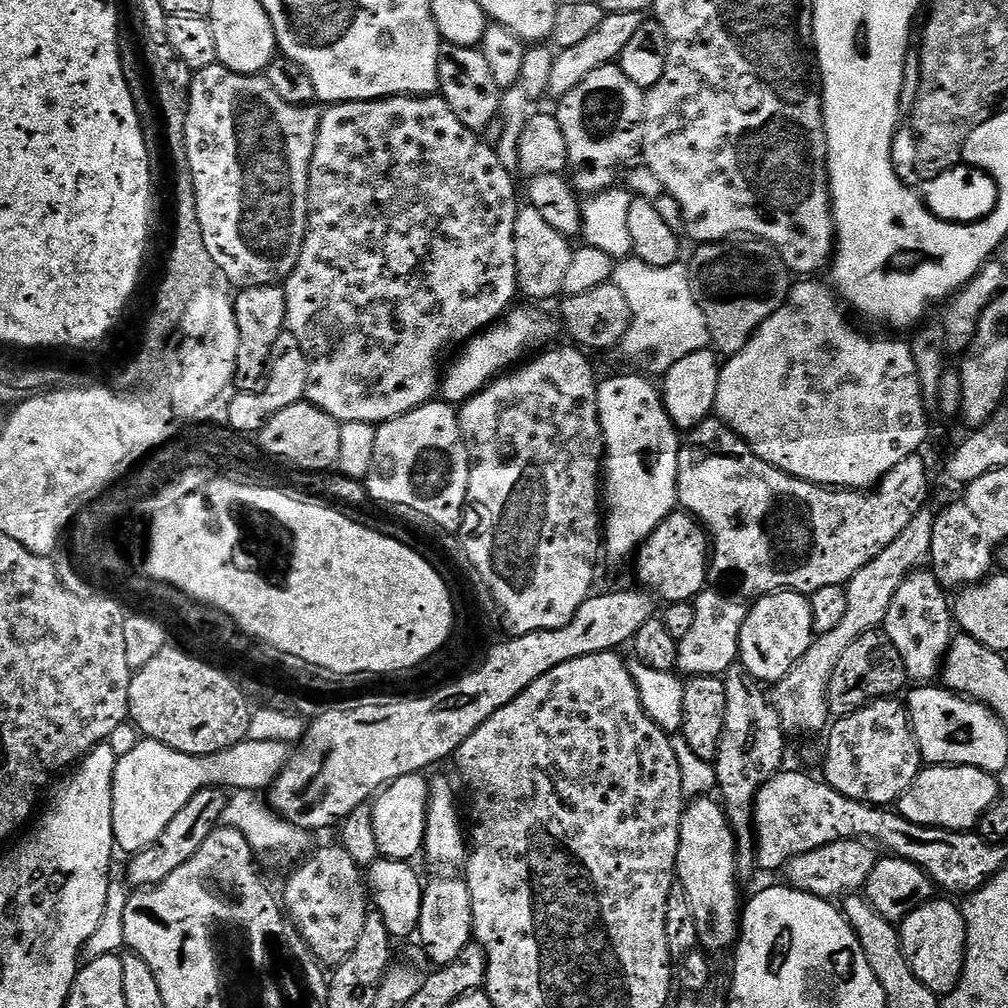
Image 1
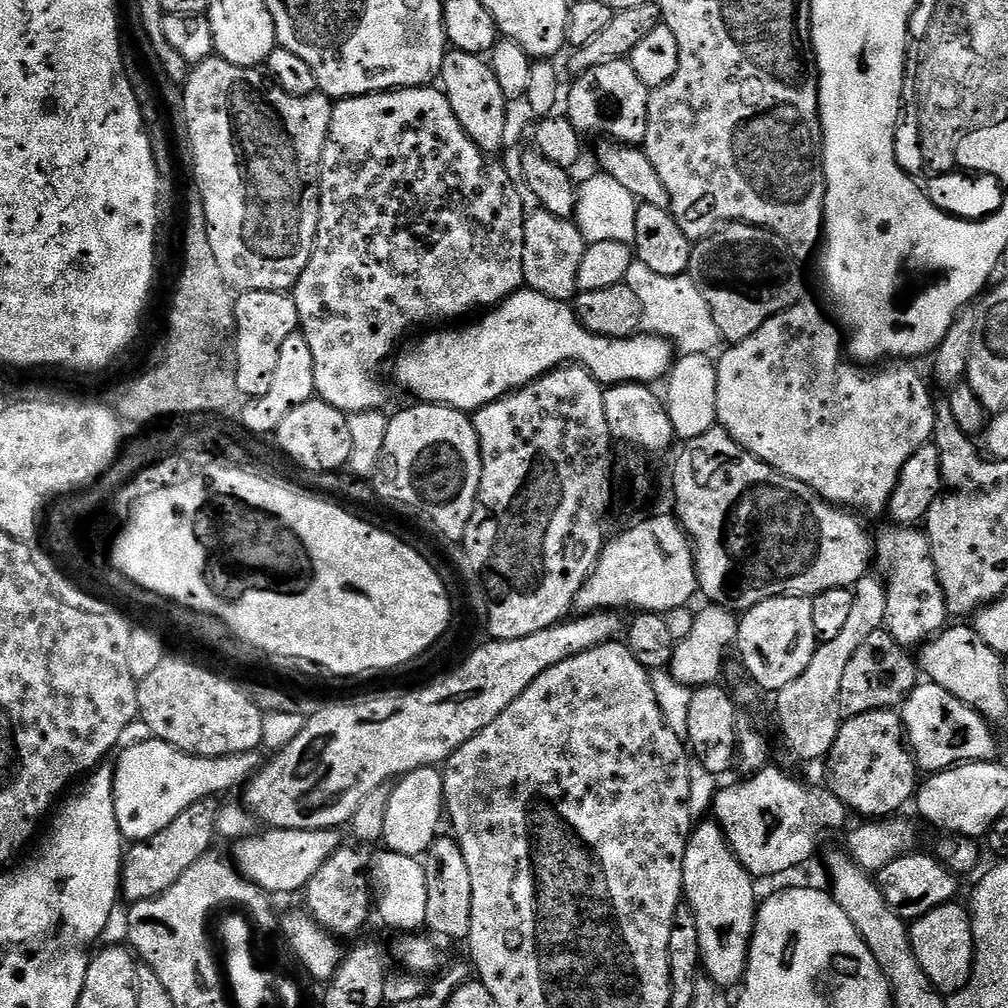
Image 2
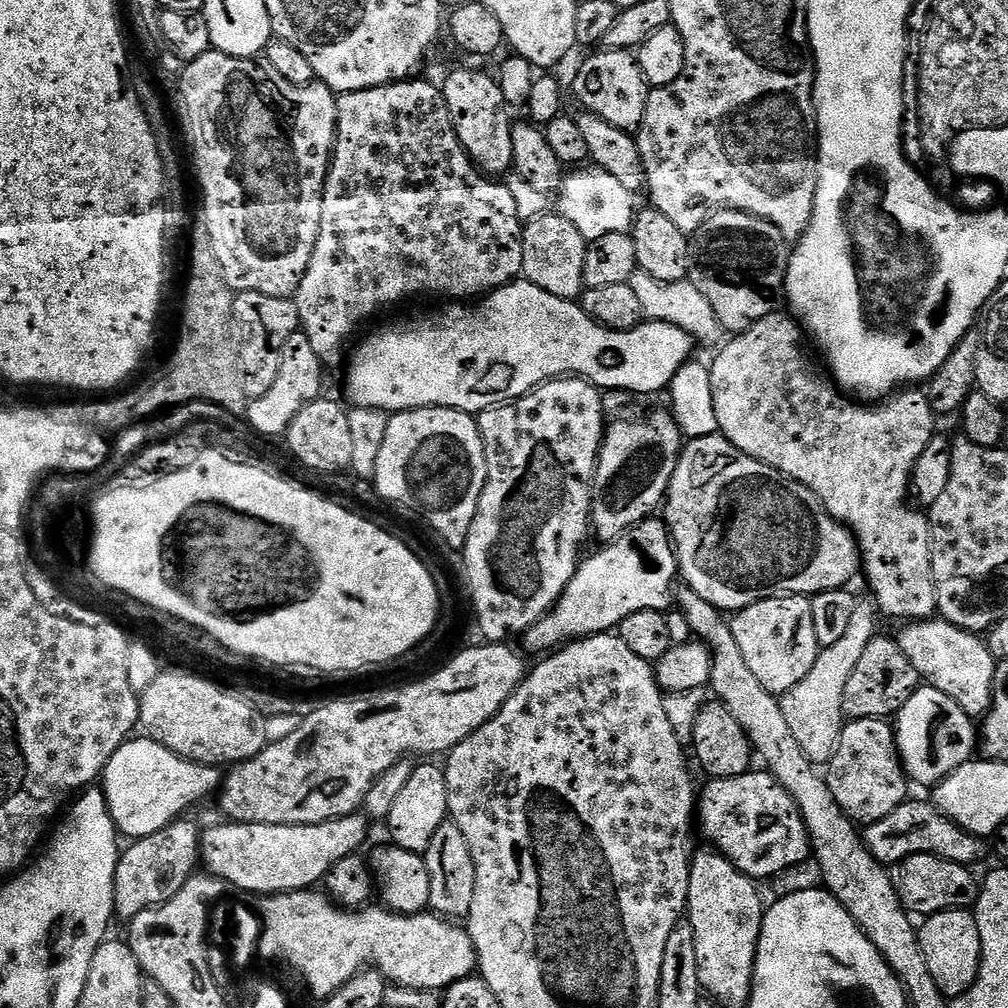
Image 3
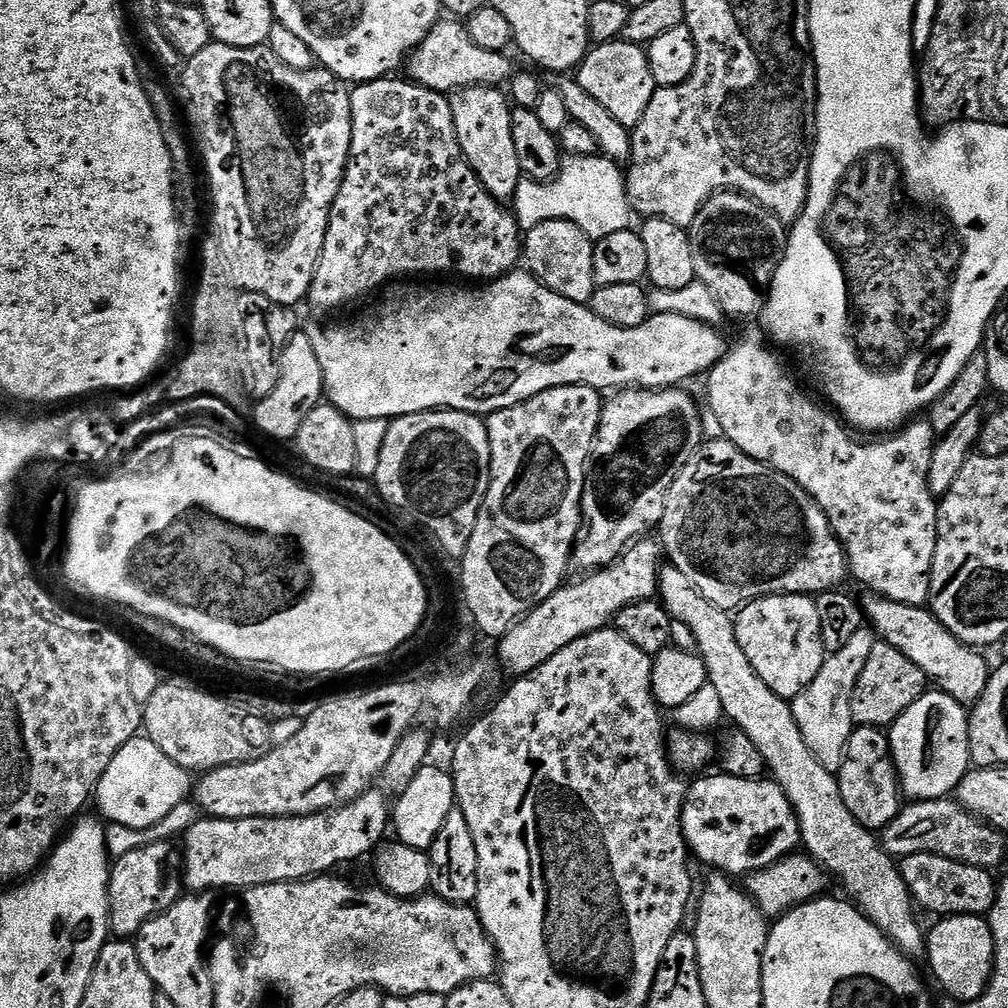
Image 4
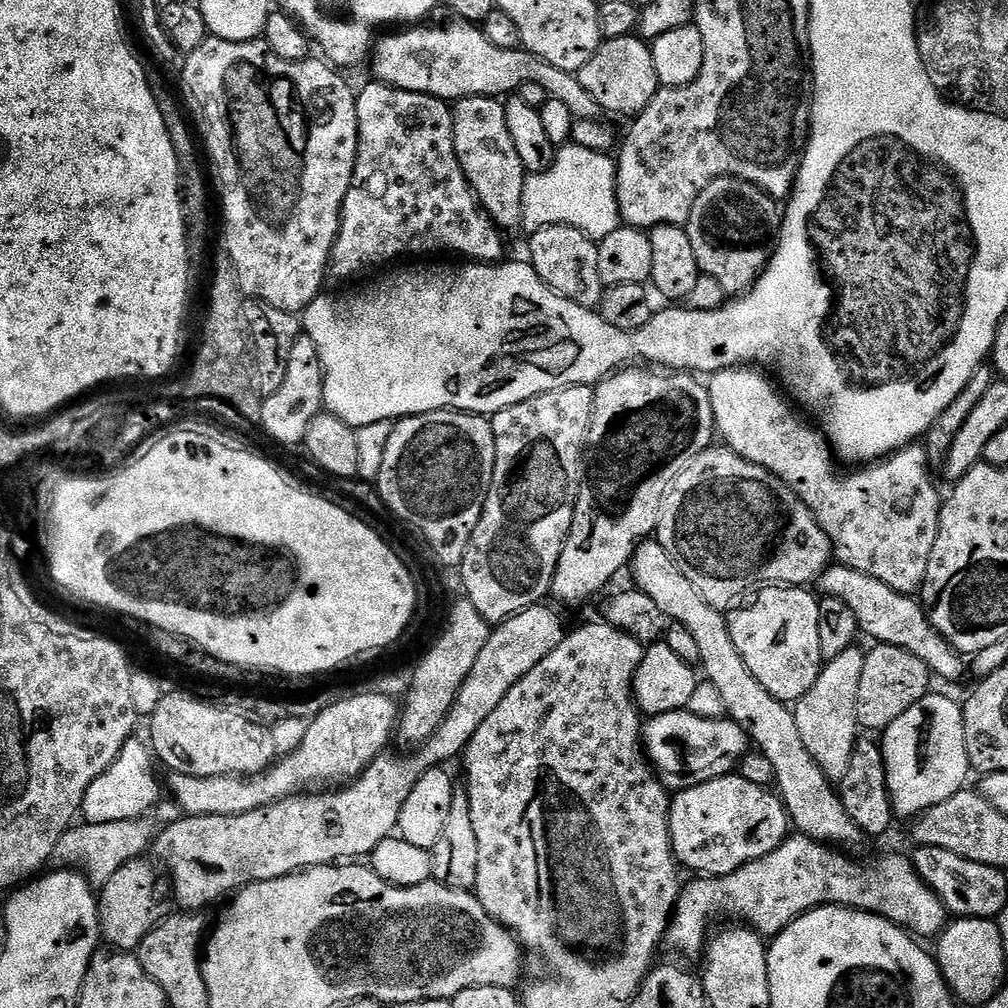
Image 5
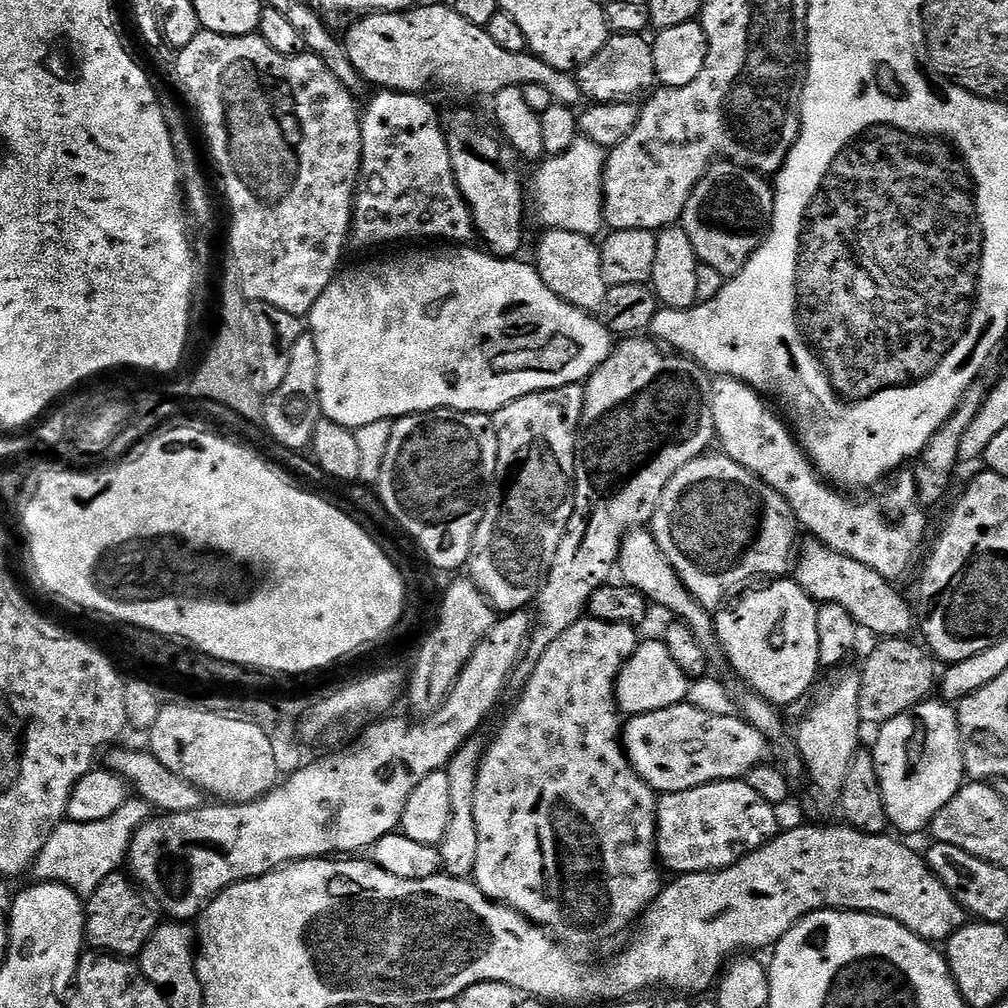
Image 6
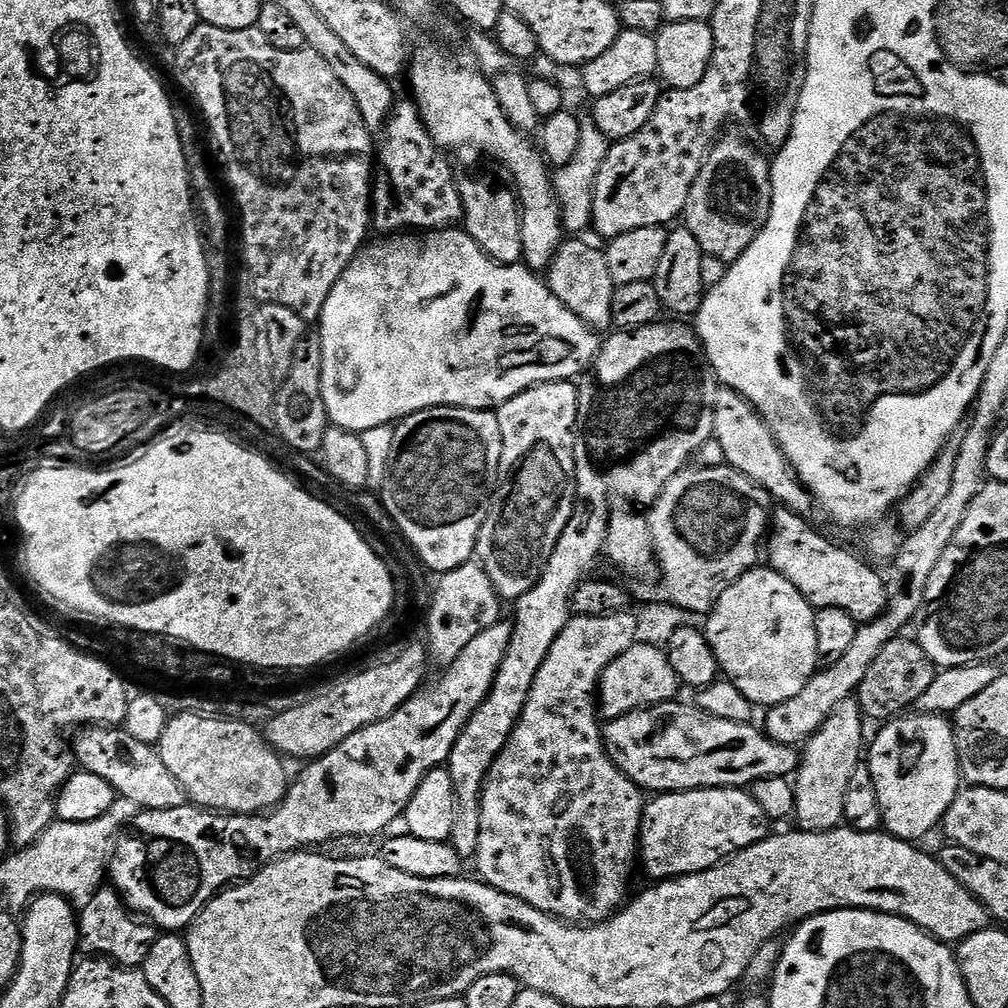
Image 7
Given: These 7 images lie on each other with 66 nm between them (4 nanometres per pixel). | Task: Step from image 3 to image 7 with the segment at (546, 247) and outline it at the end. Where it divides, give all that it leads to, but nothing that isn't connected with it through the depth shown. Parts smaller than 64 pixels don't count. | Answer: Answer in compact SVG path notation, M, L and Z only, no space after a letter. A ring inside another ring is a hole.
M584 238L565 239L560 251L556 253L555 261L546 270L546 283L548 289L558 298L558 302L562 302L562 306L566 306L578 318L582 318L582 322L589 328L601 330L600 328L613 327L614 294L618 285L614 278L610 278L610 266L606 266L606 258L599 247L596 249L594 245L587 244Z

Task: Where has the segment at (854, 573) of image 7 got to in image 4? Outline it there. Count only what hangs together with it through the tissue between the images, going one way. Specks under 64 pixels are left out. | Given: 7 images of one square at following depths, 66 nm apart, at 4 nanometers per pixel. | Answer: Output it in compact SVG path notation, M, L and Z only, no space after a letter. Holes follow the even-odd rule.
M875 594L865 597L862 600L864 619L883 643L906 654L906 658L924 672L926 679L959 704L971 706L982 698L988 685L990 667L977 649L954 638L954 634L950 634L950 630L946 630L946 626L942 626L942 622L938 622L936 615L927 607L910 606Z

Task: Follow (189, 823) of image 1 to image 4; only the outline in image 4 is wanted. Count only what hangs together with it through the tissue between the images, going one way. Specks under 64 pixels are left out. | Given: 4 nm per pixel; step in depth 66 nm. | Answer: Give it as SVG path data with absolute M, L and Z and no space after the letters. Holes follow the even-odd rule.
M167 840L131 850L113 859L108 873L108 926L116 938L134 938L160 912L181 899L182 852Z

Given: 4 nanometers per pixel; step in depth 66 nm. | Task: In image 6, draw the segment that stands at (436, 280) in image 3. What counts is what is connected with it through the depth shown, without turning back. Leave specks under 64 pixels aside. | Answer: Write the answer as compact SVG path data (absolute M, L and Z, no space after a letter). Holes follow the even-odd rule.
M380 90L377 96L368 104L368 109L363 109L360 118L360 129L362 130L362 202L357 203L352 209L352 230L350 240L353 245L360 248L380 248L383 244L396 244L399 240L440 240L436 242L451 242L460 246L473 239L474 229L472 226L472 211L468 209L466 198L458 190L458 182L454 178L454 166L450 162L450 150L448 149L448 133L445 121L440 121L436 108L427 100L427 95L414 92L389 92Z

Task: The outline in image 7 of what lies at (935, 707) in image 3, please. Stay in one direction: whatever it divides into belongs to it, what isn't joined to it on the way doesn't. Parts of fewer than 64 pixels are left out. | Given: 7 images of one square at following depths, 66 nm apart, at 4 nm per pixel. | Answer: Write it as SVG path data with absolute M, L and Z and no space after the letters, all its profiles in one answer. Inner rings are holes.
M901 714L887 721L881 728L884 729L873 740L871 737L866 763L874 778L874 786L878 786L878 802L884 815L883 827L889 836L920 842L935 824L937 827L943 821L946 810L950 810L954 798L962 791L960 759L956 749L953 721L944 714Z

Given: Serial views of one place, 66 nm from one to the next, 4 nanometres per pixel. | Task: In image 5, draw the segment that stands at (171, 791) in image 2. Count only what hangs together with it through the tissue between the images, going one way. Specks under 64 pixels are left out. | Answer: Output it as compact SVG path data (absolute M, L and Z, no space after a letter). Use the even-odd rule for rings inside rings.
M133 738L124 743L124 751L84 794L82 803L83 819L89 824L120 822L122 819L138 819L162 800L162 784L156 781L154 753L147 743Z

